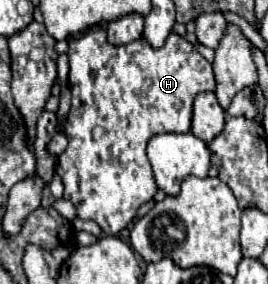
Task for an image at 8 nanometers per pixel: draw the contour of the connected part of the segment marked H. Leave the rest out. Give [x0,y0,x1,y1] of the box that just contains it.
[57,25,215,235]

